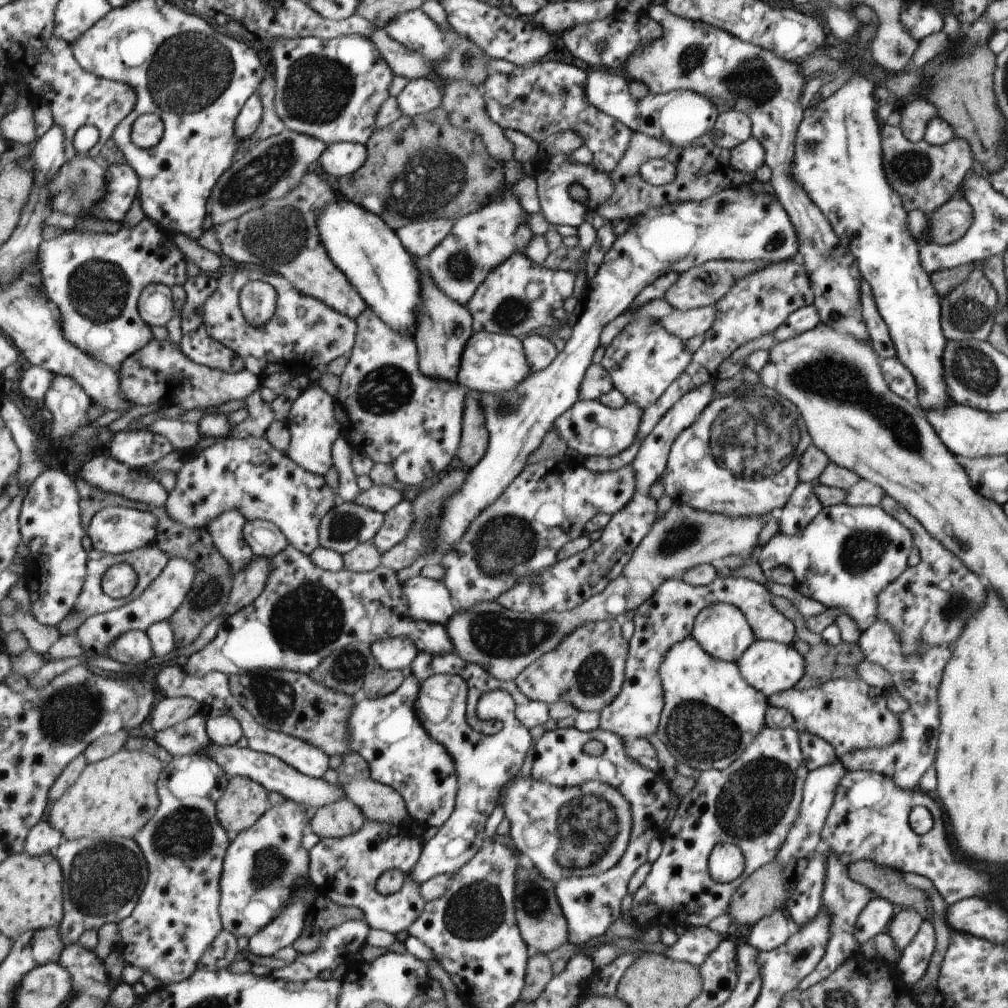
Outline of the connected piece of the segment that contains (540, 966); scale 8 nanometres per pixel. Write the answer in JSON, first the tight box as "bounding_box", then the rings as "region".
{"bounding_box":[519,952,551,1002],"region":[[[533,952],[529,955],[528,972],[525,973],[525,986],[519,1000],[523,1000],[523,1002],[535,1000],[551,980],[549,960],[541,952]]]}

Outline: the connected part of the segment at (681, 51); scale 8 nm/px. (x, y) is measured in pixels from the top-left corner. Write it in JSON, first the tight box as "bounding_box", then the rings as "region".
{"bounding_box":[620,1,870,342],"region":[[[660,1],[650,3],[646,13],[661,26],[661,36],[649,46],[639,48],[625,62],[620,73],[629,82],[643,83],[649,94],[683,89],[711,100],[717,114],[736,110],[751,118],[752,137],[761,143],[764,162],[769,166],[769,186],[796,227],[799,243],[797,257],[811,279],[815,295],[812,305],[818,310],[820,322],[845,334],[853,334],[853,338],[861,338],[861,342],[870,342],[867,323],[860,311],[862,278],[857,260],[849,252],[848,246],[833,234],[835,231],[831,223],[813,204],[809,195],[791,178],[795,164],[796,130],[804,114],[799,97],[807,81],[801,64],[777,58],[773,51],[745,42],[707,22],[690,21],[689,18],[681,18],[681,15],[671,14]]]}

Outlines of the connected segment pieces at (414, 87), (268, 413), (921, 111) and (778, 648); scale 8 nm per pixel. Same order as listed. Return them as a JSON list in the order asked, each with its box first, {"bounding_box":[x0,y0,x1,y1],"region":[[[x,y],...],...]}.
[{"bounding_box":[395,77,444,116],"region":[[[429,77],[411,79],[395,97],[401,115],[415,116],[441,106],[444,83]]]},{"bounding_box":[231,387,275,438],"region":[[[262,387],[257,388],[249,398],[246,398],[248,417],[235,426],[231,437],[263,438],[266,436],[269,427],[275,421],[275,410],[271,408],[271,404],[265,404],[261,389]]]},{"bounding_box":[899,98,937,143],"region":[[[922,98],[908,102],[899,107],[899,127],[913,143],[919,142],[924,137],[925,126],[931,118],[937,116],[933,104]]]},{"bounding_box":[736,640,804,699],"region":[[[754,640],[736,665],[745,682],[764,694],[767,699],[783,693],[784,690],[793,689],[797,681],[804,676],[803,658],[791,648],[791,645],[777,644],[775,641]]]}]

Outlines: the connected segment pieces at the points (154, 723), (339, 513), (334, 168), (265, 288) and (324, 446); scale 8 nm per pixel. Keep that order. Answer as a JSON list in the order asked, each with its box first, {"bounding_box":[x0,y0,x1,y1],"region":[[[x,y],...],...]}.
[{"bounding_box":[149,696,201,732],"region":[[[161,696],[153,708],[153,718],[150,718],[149,723],[155,732],[161,732],[187,721],[199,714],[200,710],[201,704],[195,698]]]},{"bounding_box":[321,502,383,555],"region":[[[339,502],[321,521],[321,546],[344,555],[358,544],[371,541],[382,522],[383,513],[352,502]]]},{"bounding_box":[319,141,366,179],"region":[[[343,141],[329,145],[319,160],[320,166],[329,175],[340,179],[353,174],[366,159],[364,144]]]},{"bounding_box":[240,280,278,326],"region":[[[254,280],[241,291],[240,305],[251,326],[263,326],[276,316],[278,290],[268,282]]]},{"bounding_box":[287,384,342,476],"region":[[[310,384],[293,402],[287,423],[292,434],[288,455],[308,471],[325,476],[335,463],[334,444],[342,434],[341,424],[335,418],[336,399],[321,385]]]}]

